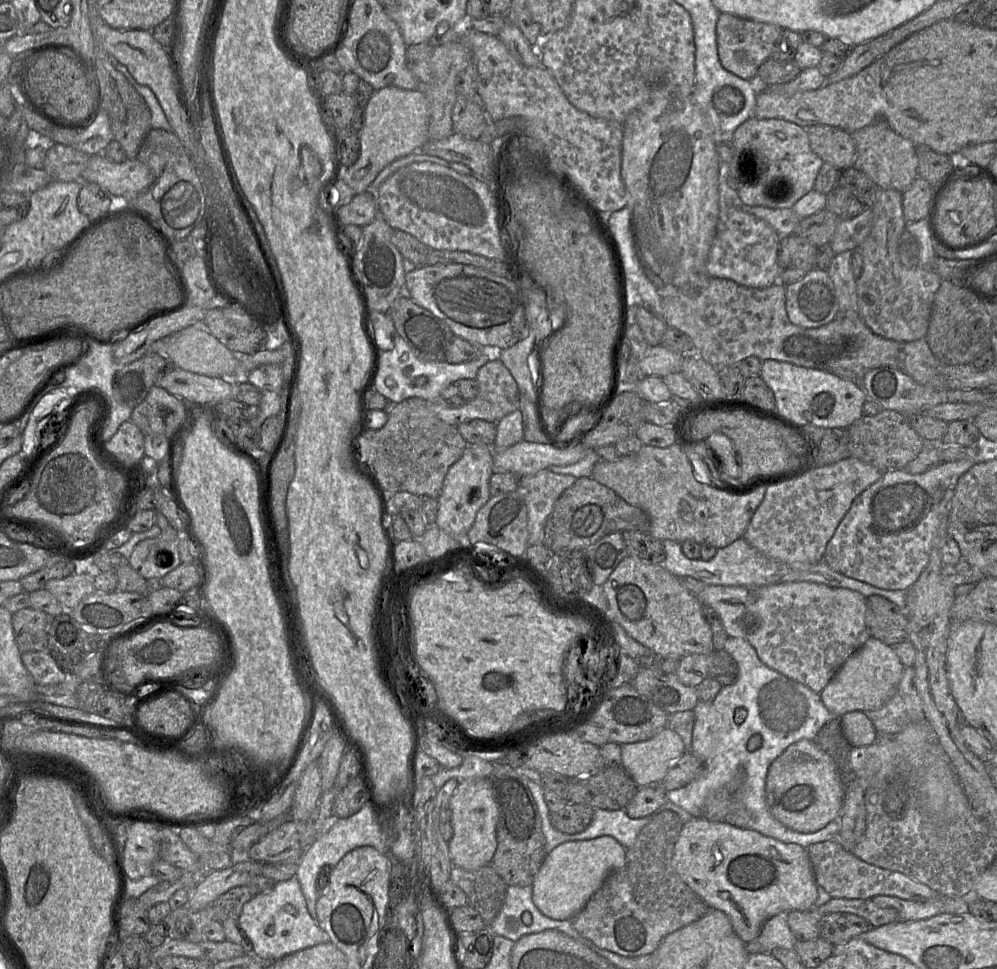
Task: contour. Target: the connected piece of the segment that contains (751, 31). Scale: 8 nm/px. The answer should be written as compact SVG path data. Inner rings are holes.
M720 13L716 25L716 35L718 55L722 66L742 79L757 82L758 69L764 61L771 58L782 30L775 24Z

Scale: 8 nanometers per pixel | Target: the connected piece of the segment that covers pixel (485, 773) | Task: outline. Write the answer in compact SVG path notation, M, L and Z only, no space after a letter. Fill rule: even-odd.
M464 754L460 766L455 768L441 768L431 779L439 790L449 779L456 779L458 784L466 779L483 779L490 776L493 763L477 756Z

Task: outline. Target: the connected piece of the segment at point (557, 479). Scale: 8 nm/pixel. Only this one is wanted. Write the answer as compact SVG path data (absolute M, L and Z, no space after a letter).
M550 469L519 479L516 492L524 500L528 515L527 547L543 544L545 522L554 504L576 479L569 474L553 473Z

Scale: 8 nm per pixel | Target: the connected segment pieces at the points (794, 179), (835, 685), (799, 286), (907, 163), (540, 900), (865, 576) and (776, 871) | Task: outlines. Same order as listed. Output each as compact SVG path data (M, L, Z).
M751 117L740 126L738 126L738 128L732 134L731 142L734 147L734 156L731 162L726 163L730 165L730 176L736 179L737 192L739 194L739 204L746 204L749 206L764 206L776 209L792 208L796 202L798 202L798 200L800 200L804 195L814 189L817 174L824 161L811 149L806 128L783 119L761 119L757 117Z
M869 637L823 689L820 693L821 700L836 717L853 710L863 712L880 709L896 693L904 667L893 647Z
M816 266L801 279L786 285L789 320L803 328L818 328L833 321L839 302L827 269Z
M884 120L850 133L857 147L856 167L869 176L879 189L904 192L918 177L917 146L891 129Z
M609 835L564 842L546 855L532 884L533 903L551 919L571 919L583 909L607 876L613 870L624 868L626 861L627 849Z
M964 458L951 462L941 462L924 473L911 474L906 469L883 472L883 476L861 494L851 504L828 542L823 561L838 573L868 583L884 590L907 591L926 568L933 542L940 528L940 545L947 533L951 498L954 496L959 478L976 462Z
M692 817L683 826L675 843L672 866L710 909L727 915L745 945L758 938L769 918L793 910L809 911L818 897L806 848L703 817Z

